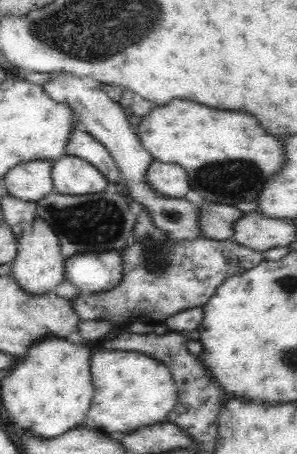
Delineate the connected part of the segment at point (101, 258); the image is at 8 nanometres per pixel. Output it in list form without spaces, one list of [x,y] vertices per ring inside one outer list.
[[[88,251],[65,258],[65,279],[83,294],[117,287],[123,273],[125,270],[119,251]]]

